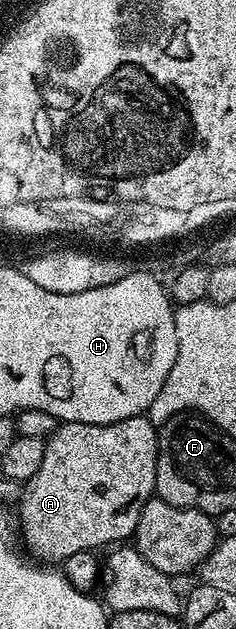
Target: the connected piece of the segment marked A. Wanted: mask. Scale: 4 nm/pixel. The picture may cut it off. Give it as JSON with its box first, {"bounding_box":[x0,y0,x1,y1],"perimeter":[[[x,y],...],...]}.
{"bounding_box":[16,417,158,564],"perimeter":[[[149,417],[129,418],[107,426],[62,422],[45,439],[45,443],[44,461],[36,476],[29,478],[21,487],[22,499],[16,509],[16,522],[25,549],[39,563],[62,564],[68,556],[94,550],[101,542],[122,544],[133,539],[144,504],[148,504],[148,500],[156,494],[158,430],[150,423]]]}

